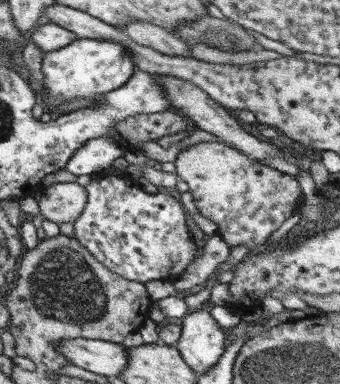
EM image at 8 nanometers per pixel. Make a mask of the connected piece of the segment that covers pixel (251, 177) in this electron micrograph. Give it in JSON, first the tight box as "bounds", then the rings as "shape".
{"bounds":[173,141,302,251],"shape":[[[218,141],[188,146],[176,154],[173,164],[178,178],[188,186],[187,191],[192,195],[195,210],[216,224],[216,234],[220,235],[230,249],[240,244],[249,251],[261,250],[268,242],[268,237],[284,220],[298,212],[302,202],[301,190],[295,177],[272,169],[257,159],[248,158],[228,144]]]}

